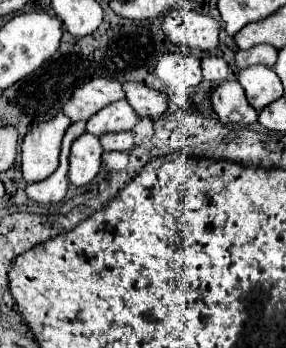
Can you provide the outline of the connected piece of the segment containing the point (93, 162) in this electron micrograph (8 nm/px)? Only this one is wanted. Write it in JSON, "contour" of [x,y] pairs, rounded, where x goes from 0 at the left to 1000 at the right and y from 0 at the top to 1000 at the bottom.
{"contour":[[[315,382],[280,388],[252,411],[238,520],[266,537],[294,537],[343,503],[350,480],[357,480],[357,428],[343,394],[322,394]]]}

